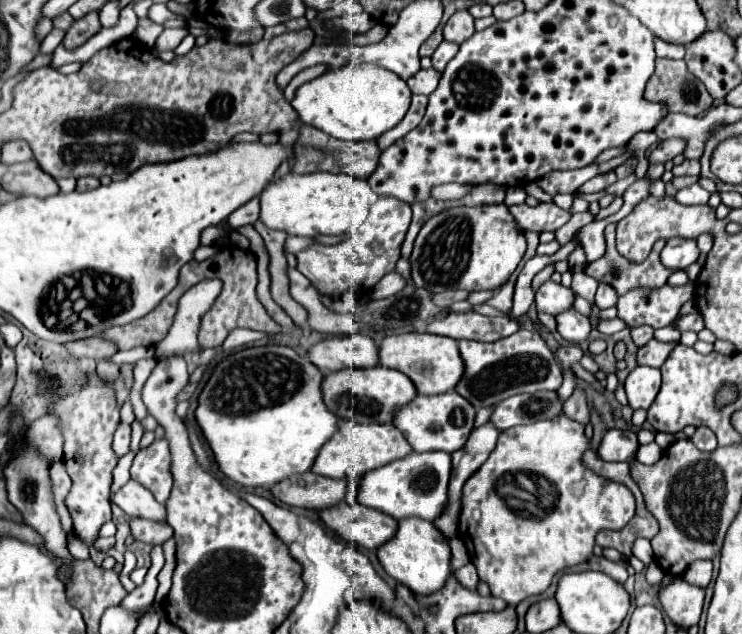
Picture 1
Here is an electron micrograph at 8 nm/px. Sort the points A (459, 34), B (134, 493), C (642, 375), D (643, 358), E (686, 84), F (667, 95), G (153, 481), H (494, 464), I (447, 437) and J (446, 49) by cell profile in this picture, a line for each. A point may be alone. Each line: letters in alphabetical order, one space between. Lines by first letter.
A
B
C
D
E F
G
H
I
J

